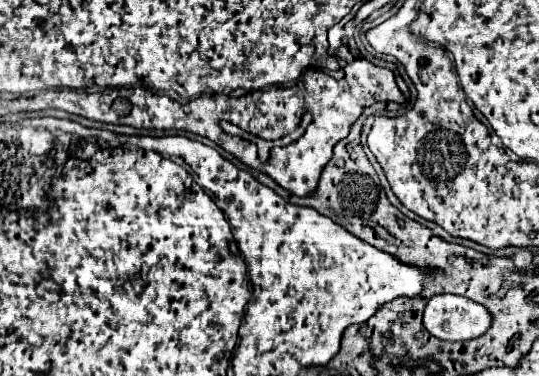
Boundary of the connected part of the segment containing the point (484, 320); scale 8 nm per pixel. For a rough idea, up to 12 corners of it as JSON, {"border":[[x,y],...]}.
{"border":[[466,297],[428,299],[422,323],[436,339],[468,341],[492,317]]}

